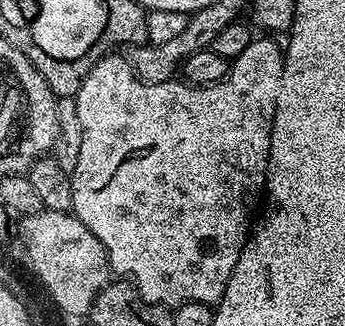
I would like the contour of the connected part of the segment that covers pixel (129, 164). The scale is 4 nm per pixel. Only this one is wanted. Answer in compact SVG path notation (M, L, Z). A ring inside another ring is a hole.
M267 35L256 36L250 43L249 47L245 47L245 51L241 51L241 55L237 55L231 61L231 72L227 74L227 78L218 81L216 85L188 85L182 79L172 79L165 83L157 83L156 85L146 85L138 75L135 74L131 67L130 61L126 56L111 57L115 55L105 55L93 67L93 71L89 71L89 75L85 79L85 83L81 83L81 91L75 96L75 106L77 107L77 119L81 123L81 151L77 155L77 163L73 166L71 173L71 186L73 187L73 203L71 204L71 212L77 219L81 219L81 223L85 223L85 227L89 231L93 231L93 235L97 235L97 239L101 239L101 243L107 249L107 257L111 260L111 268L120 278L126 279L139 290L140 295L149 303L154 305L165 305L168 307L178 307L184 305L186 301L196 301L202 305L214 306L225 295L225 287L229 283L229 275L233 275L233 267L237 267L237 259L241 255L241 251L245 247L249 236L249 230L252 228L251 212L255 209L255 204L260 204L261 198L265 193L267 183L267 164L269 163L269 151L271 150L271 128L273 127L273 119L275 118L275 108L277 107L277 95L281 91L281 79L283 78L283 54L284 50L275 41Z

